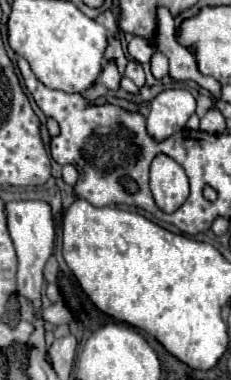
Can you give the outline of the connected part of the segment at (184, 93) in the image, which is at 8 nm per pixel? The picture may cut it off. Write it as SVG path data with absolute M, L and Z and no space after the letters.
M173 88L157 94L149 104L147 132L155 140L165 140L187 126L189 116L195 112L195 98L189 90Z

